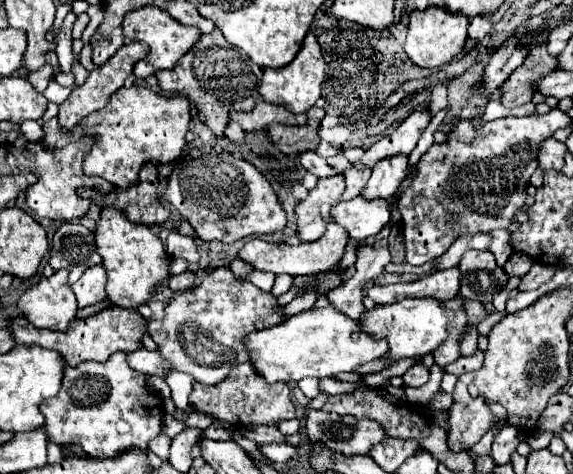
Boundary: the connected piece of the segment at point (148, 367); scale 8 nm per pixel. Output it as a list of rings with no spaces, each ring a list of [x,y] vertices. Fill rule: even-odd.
[[[138,349],[134,353],[128,353],[128,361],[130,361],[130,367],[138,373],[150,373],[150,375],[166,377],[166,371],[172,371],[170,363],[164,361],[160,357],[160,353],[156,353],[156,351]]]

